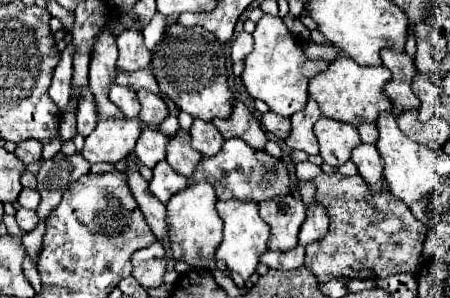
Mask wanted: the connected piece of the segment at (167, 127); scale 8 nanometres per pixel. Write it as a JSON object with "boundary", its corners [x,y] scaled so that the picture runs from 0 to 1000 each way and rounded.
{"boundary":[[[373,329],[373,389],[369,389],[369,403],[351,423],[364,450],[378,450],[378,456],[387,456],[391,443],[396,443],[396,356]]]}

